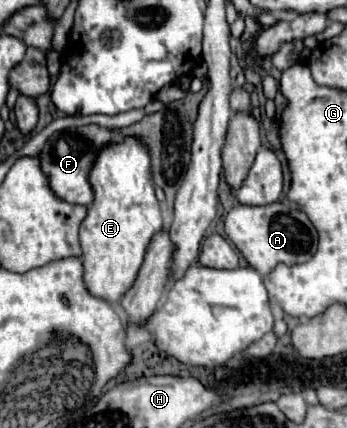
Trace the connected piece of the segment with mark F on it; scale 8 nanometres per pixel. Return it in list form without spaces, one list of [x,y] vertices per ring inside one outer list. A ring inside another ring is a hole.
[[[91,124],[91,126],[79,126],[79,128],[69,128],[69,130],[61,130],[57,134],[53,134],[41,154],[39,154],[39,160],[41,160],[41,170],[43,174],[47,176],[47,182],[49,182],[49,188],[53,190],[53,194],[69,204],[83,204],[83,206],[89,206],[91,200],[93,200],[93,192],[91,192],[91,186],[89,186],[89,170],[91,170],[91,164],[97,156],[97,152],[107,144],[111,142],[111,132],[109,130],[101,130],[99,126]]]

